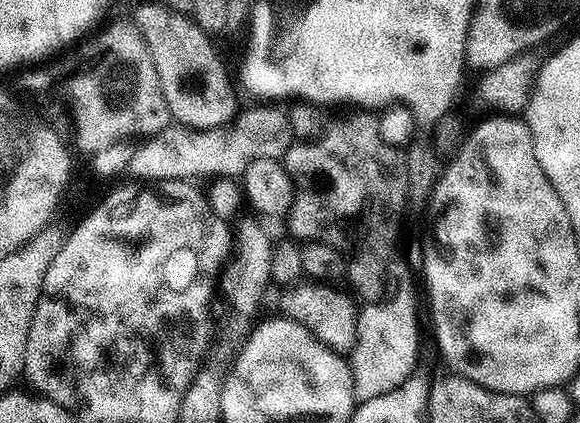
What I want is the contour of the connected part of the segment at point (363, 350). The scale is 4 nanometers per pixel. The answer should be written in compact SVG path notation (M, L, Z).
M392 260L387 269L392 279L403 278L399 282L399 287L396 290L394 287L382 302L364 305L357 314L357 344L351 350L349 361L355 396L359 402L368 402L377 396L385 396L387 392L393 392L398 386L405 384L407 378L410 378L417 370L415 361L419 358L419 318L415 315L415 290L407 279L411 274L410 268L399 261Z

